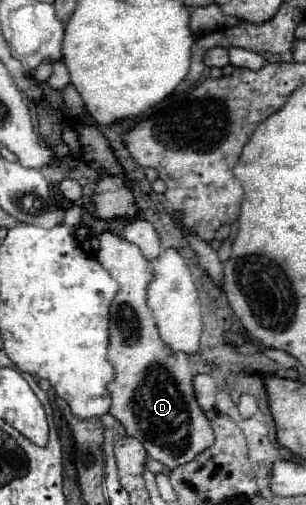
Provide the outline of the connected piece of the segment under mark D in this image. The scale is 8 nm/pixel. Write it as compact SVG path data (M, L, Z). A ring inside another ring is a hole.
M102 232L98 238L100 248L96 258L120 284L120 292L110 308L108 360L116 368L116 378L108 384L112 394L110 414L124 424L128 436L142 442L150 458L174 470L214 442L210 422L194 398L190 356L172 352L160 340L152 310L146 306L146 286L152 272L140 248L112 232Z

